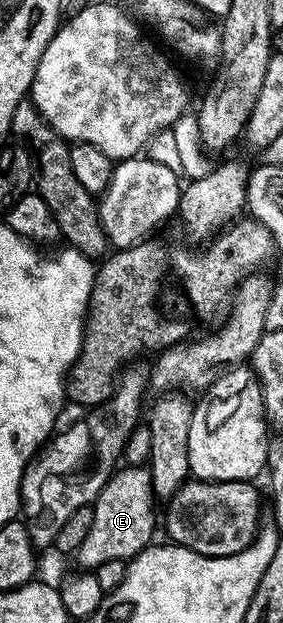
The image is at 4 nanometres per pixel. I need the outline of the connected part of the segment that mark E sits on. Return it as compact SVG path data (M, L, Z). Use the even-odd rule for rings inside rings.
M143 465L123 467L123 470L112 472L99 497L93 502L95 514L89 539L81 543L77 560L80 566L107 565L110 561L126 562L135 557L148 545L152 544L155 533L155 504L157 498L151 482L150 468Z

